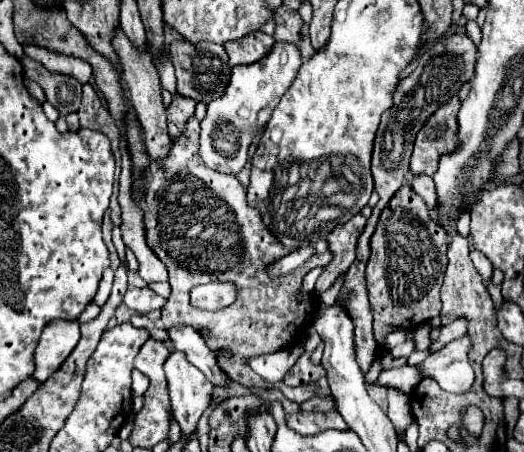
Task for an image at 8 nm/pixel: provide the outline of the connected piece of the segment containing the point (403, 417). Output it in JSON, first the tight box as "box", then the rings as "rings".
{"box":[387,389,411,433],"rings":[[[389,389],[389,413],[387,413],[387,417],[391,419],[397,433],[403,433],[403,429],[407,429],[407,425],[411,423],[409,395],[405,395],[397,389]]]}

